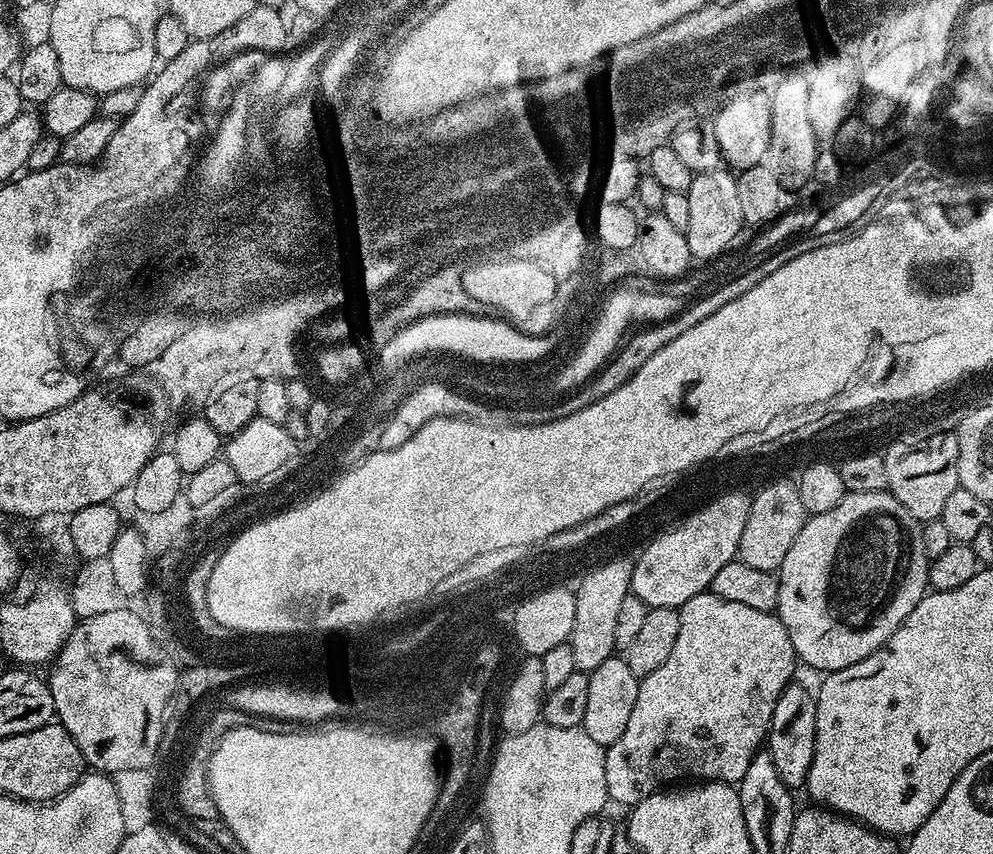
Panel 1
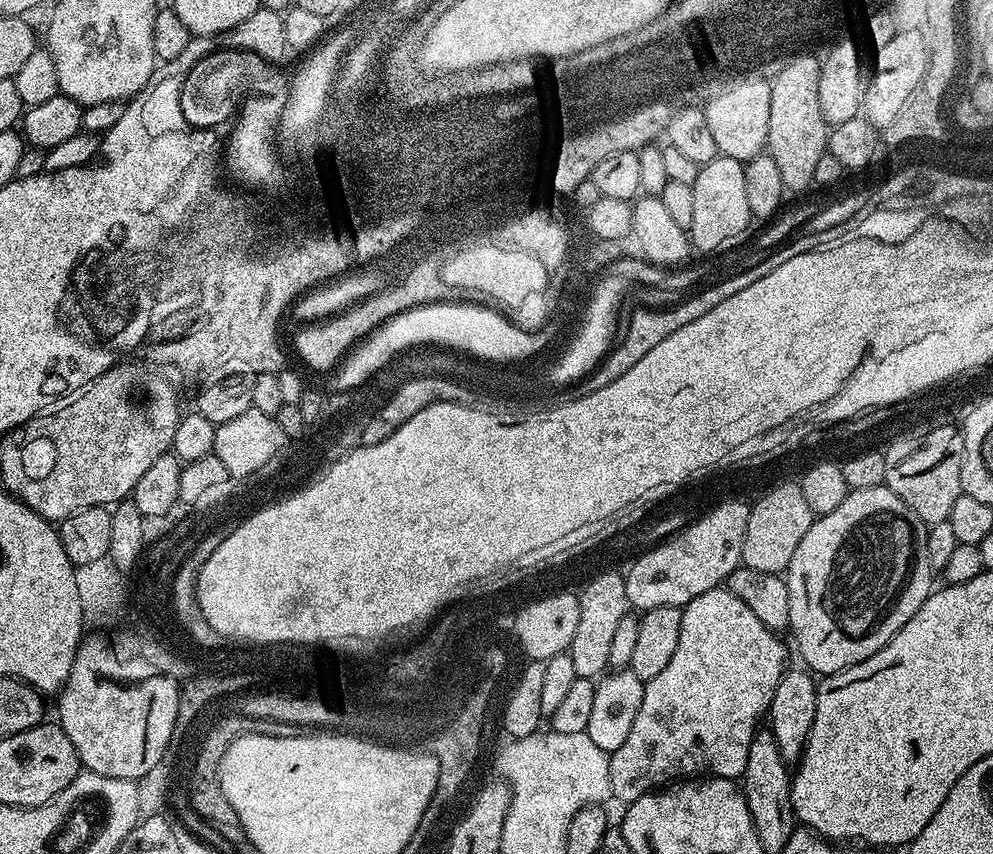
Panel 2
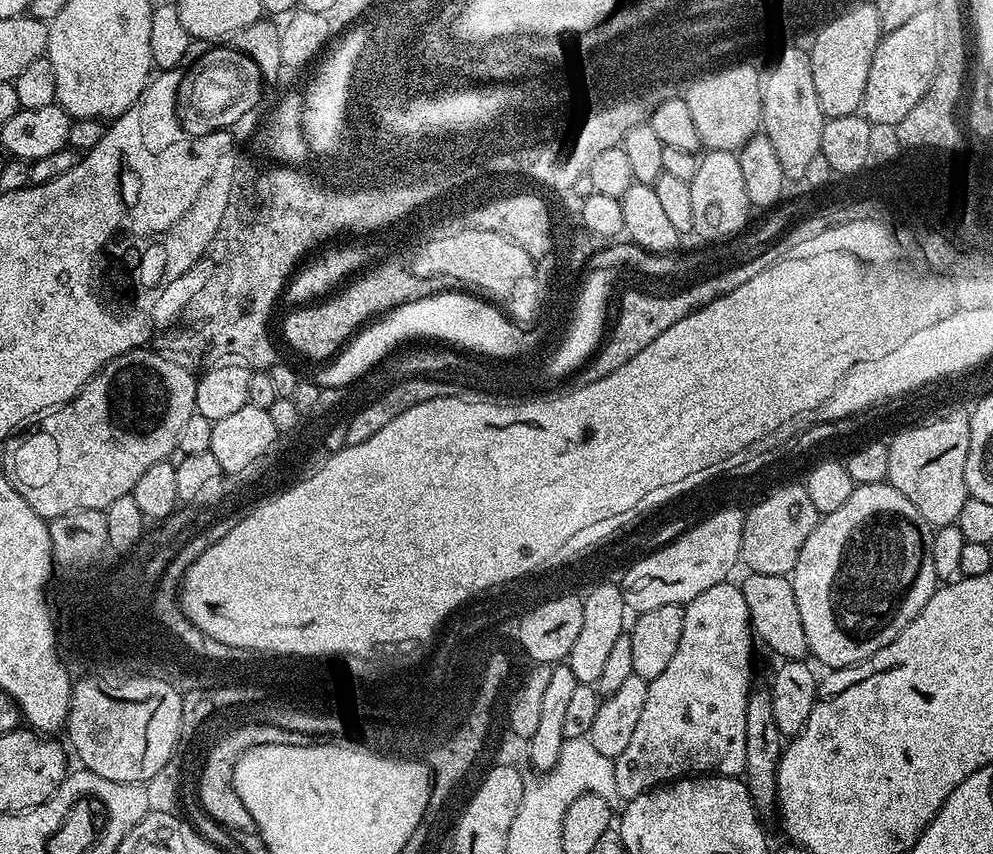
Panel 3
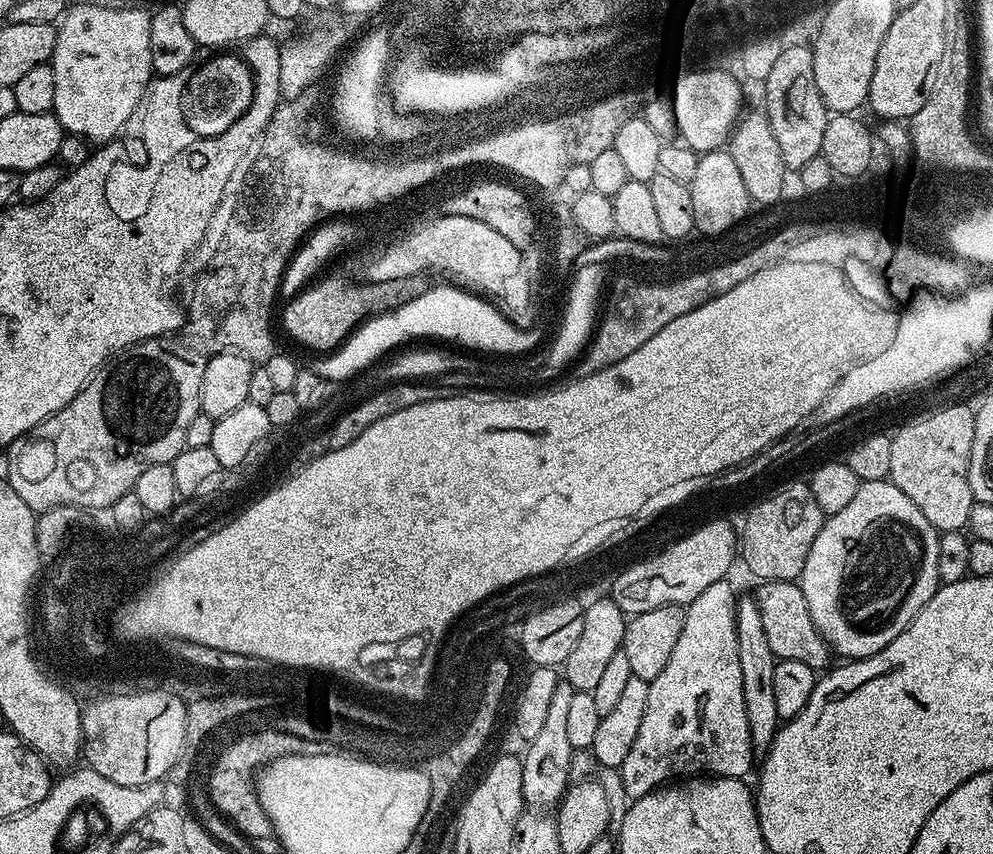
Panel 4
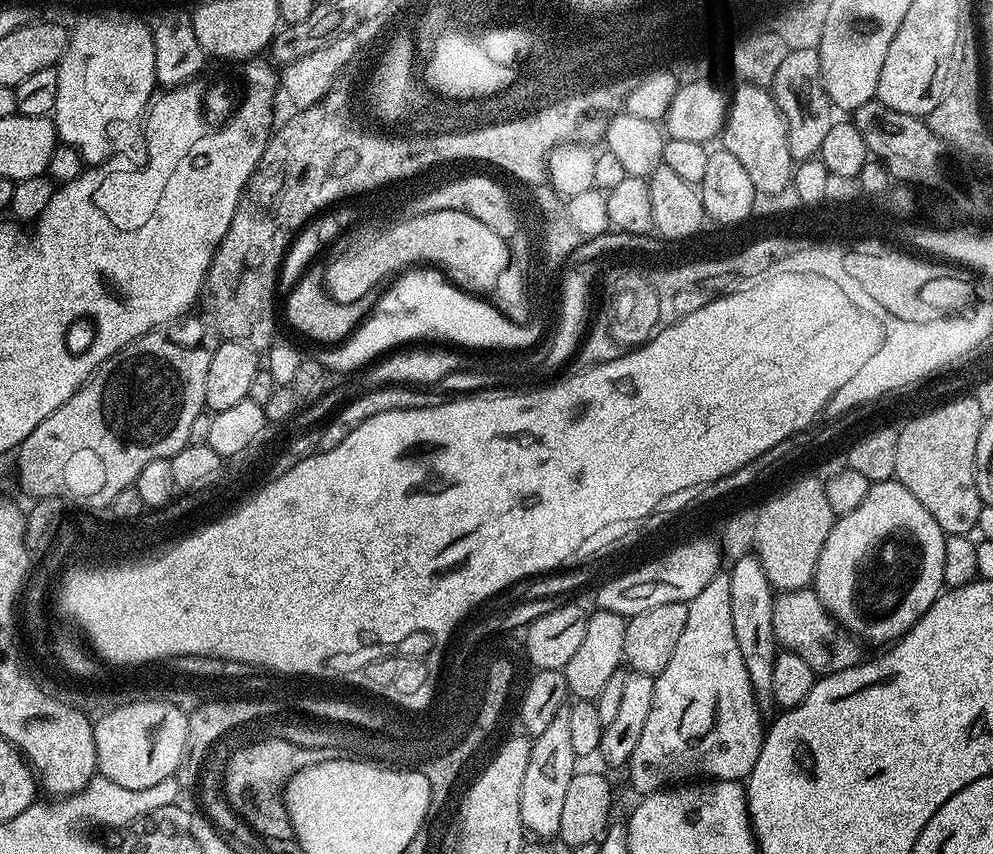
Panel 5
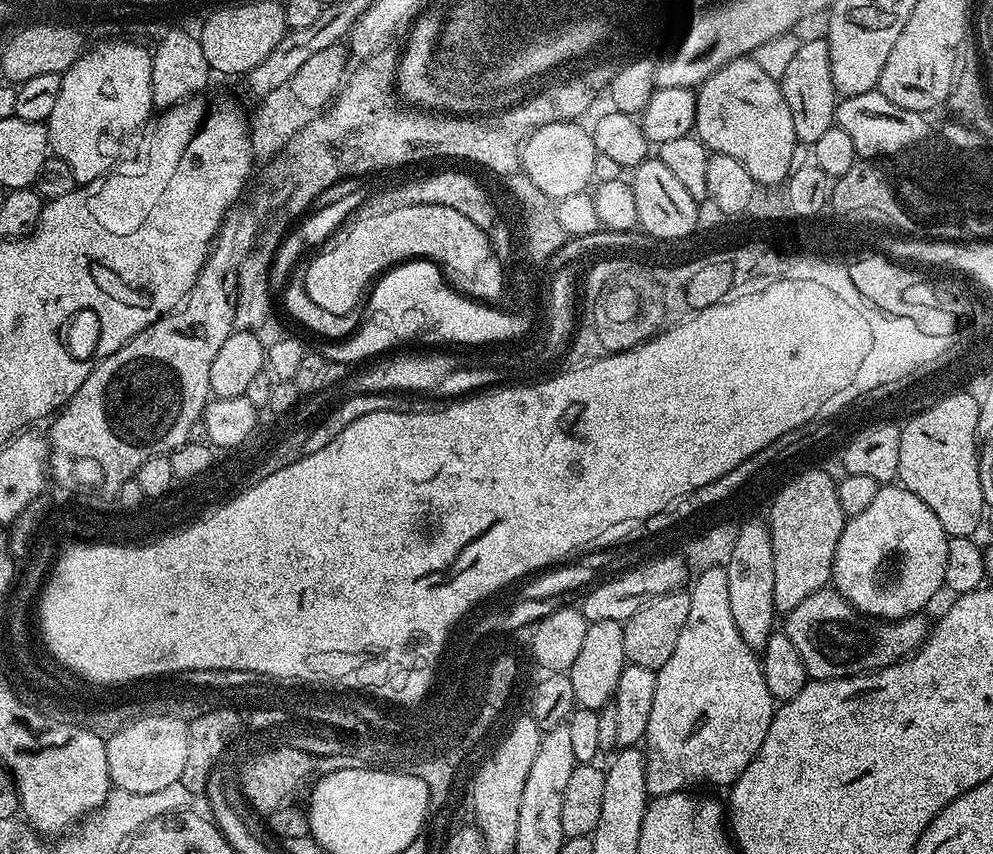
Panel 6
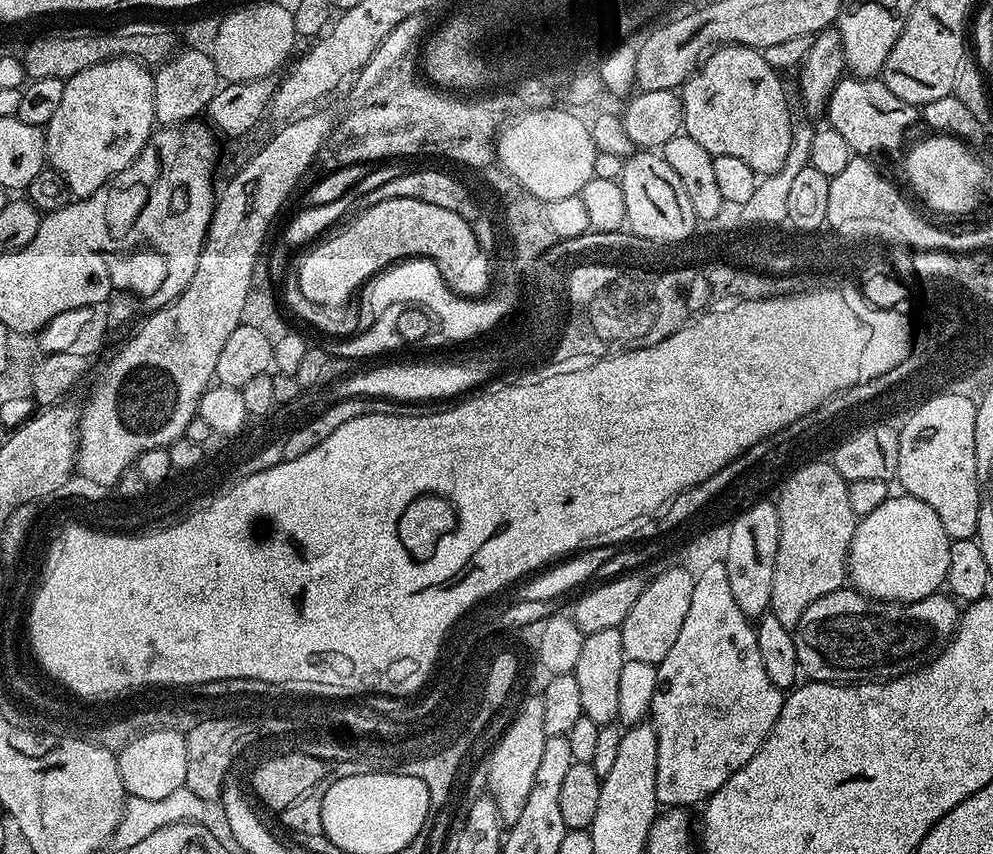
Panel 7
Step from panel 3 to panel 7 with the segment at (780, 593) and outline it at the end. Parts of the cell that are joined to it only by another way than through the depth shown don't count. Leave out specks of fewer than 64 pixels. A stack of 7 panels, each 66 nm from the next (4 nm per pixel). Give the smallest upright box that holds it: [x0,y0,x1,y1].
[792,586,962,684]

